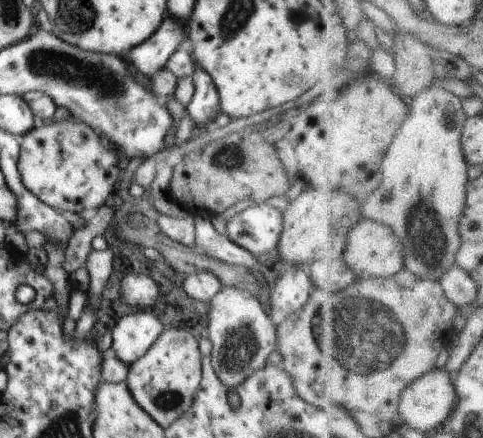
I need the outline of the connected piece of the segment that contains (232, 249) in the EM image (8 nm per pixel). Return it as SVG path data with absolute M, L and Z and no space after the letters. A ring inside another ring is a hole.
M194 213L194 219L197 250L201 253L206 252L228 264L250 269L258 267L258 259L251 252L232 242L227 235L221 235L216 231L210 216Z

